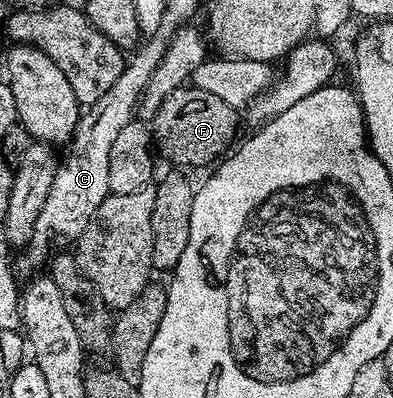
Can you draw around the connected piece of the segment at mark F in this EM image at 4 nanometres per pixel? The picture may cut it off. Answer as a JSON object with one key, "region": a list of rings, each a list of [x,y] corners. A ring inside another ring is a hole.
{"region":[[[184,85],[169,93],[165,101],[155,111],[154,119],[150,120],[151,138],[156,152],[171,163],[183,167],[201,167],[209,164],[215,157],[220,158],[231,146],[231,138],[235,135],[235,126],[239,119],[236,108],[225,105],[221,97],[213,97],[213,93],[205,93],[205,89],[197,89],[193,85]]]}

